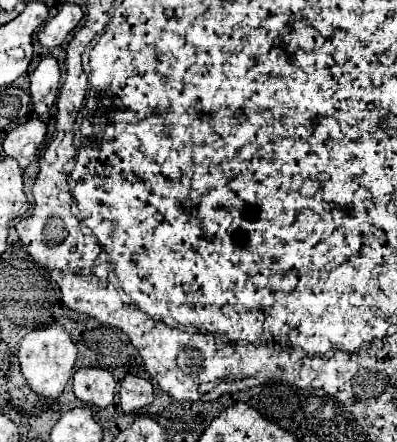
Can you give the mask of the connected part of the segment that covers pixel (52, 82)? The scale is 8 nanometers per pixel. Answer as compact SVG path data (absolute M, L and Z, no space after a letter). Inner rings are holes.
M51 55L43 57L41 63L37 65L37 69L29 77L31 77L29 95L31 95L33 111L35 111L35 115L45 119L49 115L49 111L53 109L55 99L59 95L61 71L59 71L55 57L51 57Z

